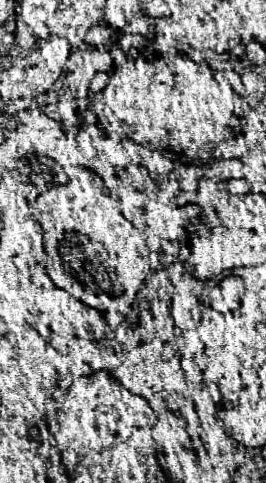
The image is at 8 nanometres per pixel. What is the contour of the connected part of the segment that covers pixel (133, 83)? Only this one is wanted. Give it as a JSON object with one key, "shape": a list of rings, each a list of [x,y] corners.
{"shape":[[[158,50],[157,58],[146,59],[141,54],[135,54],[134,58],[131,56],[125,58],[125,62],[123,62],[121,66],[117,66],[115,70],[109,72],[107,86],[105,86],[101,92],[91,94],[89,100],[91,100],[91,108],[89,108],[89,112],[85,114],[85,124],[95,124],[95,126],[97,126],[99,130],[103,130],[105,134],[115,134],[119,140],[127,140],[127,138],[129,138],[129,140],[133,140],[133,142],[137,142],[137,144],[145,144],[149,150],[159,150],[159,152],[163,152],[165,156],[183,154],[189,162],[205,158],[215,146],[219,146],[219,144],[225,142],[225,140],[235,140],[235,138],[239,136],[239,132],[241,132],[241,122],[243,122],[243,120],[241,120],[239,116],[235,116],[235,112],[233,112],[235,94],[233,94],[233,90],[231,90],[231,86],[229,86],[229,80],[227,80],[227,76],[225,76],[223,72],[215,72],[215,70],[211,70],[207,64],[197,64],[197,62],[189,60],[187,56],[175,56],[175,54],[162,56]]]}

